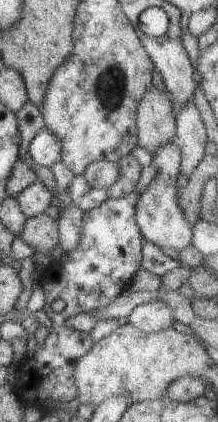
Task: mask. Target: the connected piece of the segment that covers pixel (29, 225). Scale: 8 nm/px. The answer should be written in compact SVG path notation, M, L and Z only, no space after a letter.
M46 213L26 217L19 239L35 252L48 253L58 244L58 228L55 220Z

